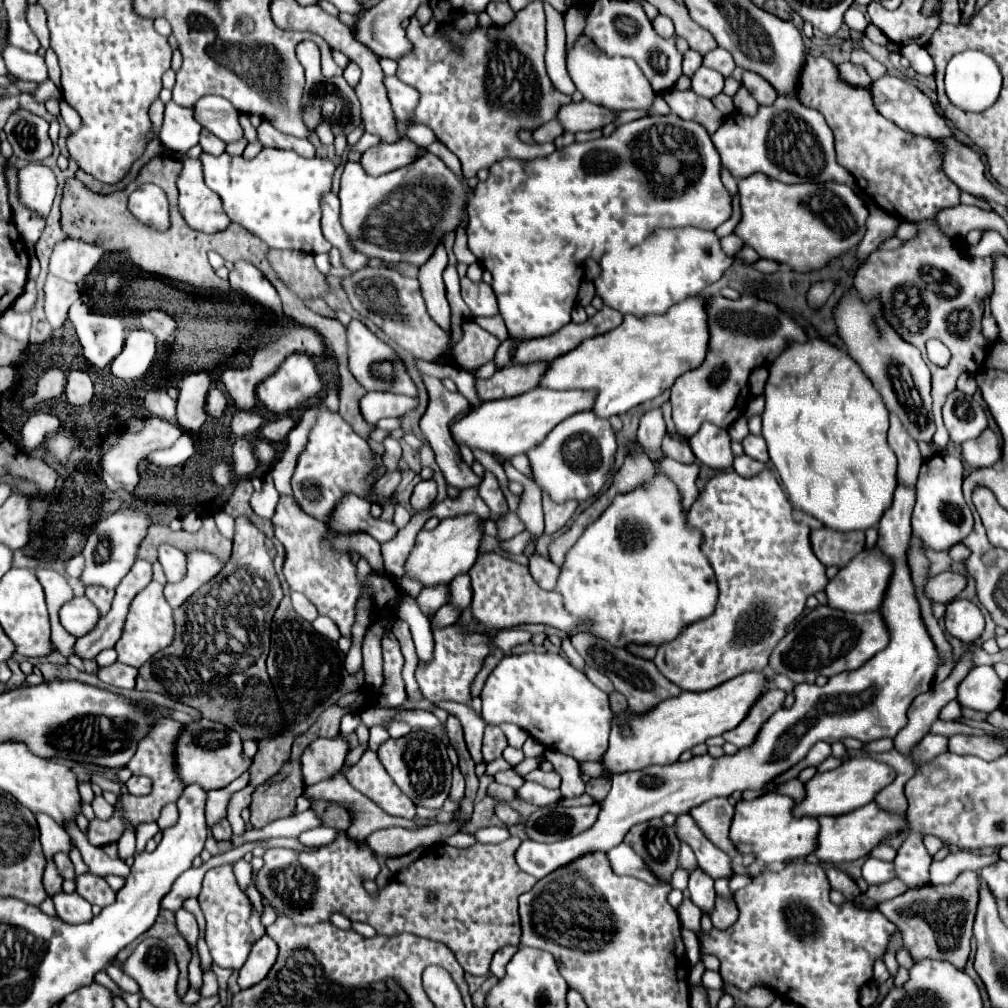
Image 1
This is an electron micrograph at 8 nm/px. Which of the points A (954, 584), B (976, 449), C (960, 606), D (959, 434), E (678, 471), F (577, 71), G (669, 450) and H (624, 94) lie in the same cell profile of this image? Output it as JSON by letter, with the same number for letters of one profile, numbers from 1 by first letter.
{"A":1,"B":2,"C":3,"D":4,"E":5,"F":6,"G":7,"H":6}

